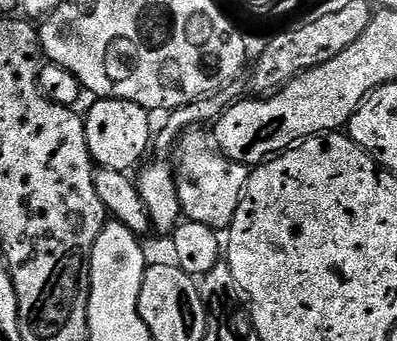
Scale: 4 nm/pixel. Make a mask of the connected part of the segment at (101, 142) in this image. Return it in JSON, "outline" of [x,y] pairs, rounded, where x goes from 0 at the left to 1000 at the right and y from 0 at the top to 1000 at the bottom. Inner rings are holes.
{"outline":[[[254,287],[234,302],[222,334],[209,337],[217,422],[234,478],[264,499],[340,501],[365,472],[363,449],[385,425],[388,370],[373,349],[380,346],[375,326],[315,287]]]}

